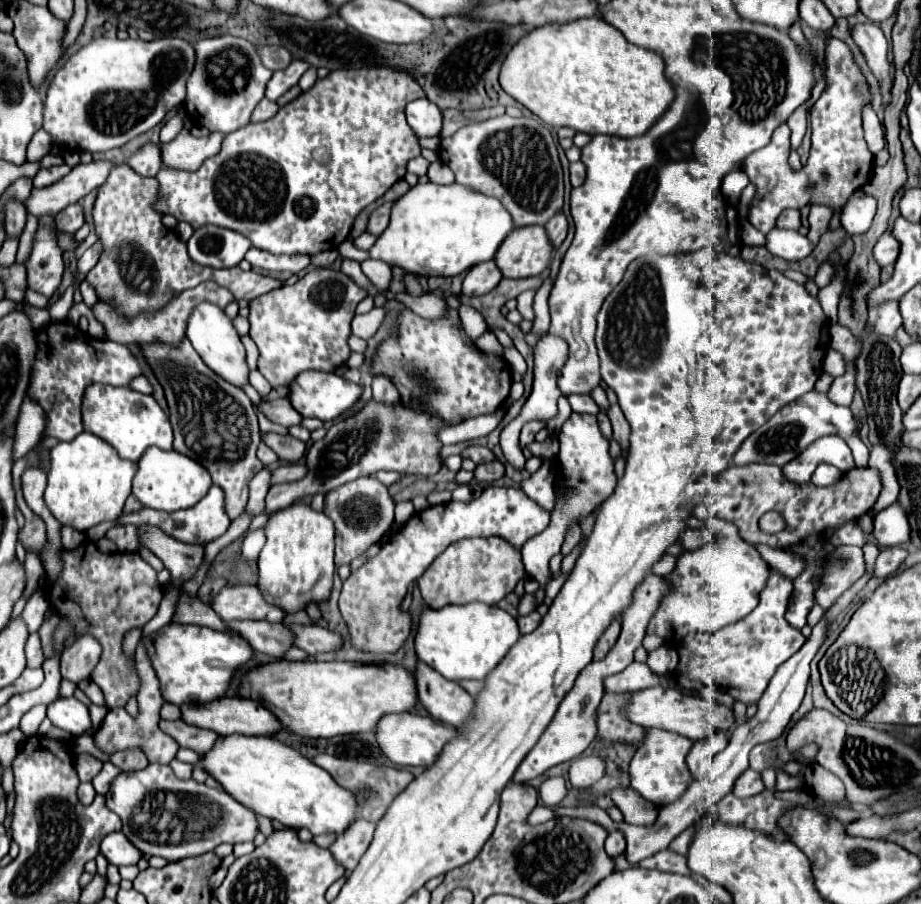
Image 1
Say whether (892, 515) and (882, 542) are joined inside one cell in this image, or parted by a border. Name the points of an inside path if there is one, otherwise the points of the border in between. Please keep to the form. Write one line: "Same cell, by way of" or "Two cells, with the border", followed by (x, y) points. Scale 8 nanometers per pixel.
Same cell, by way of (891, 529)

